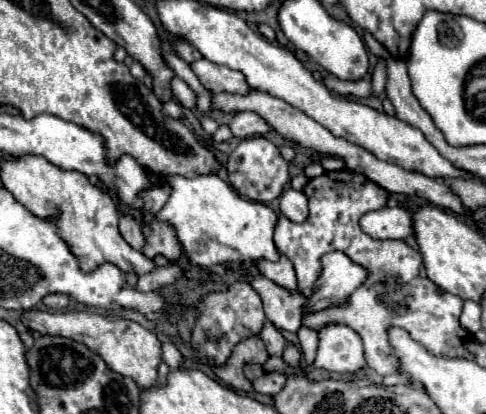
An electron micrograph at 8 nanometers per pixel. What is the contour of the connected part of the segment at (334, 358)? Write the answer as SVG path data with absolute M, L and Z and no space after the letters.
M324 325L318 331L320 343L314 362L304 368L304 374L322 368L336 373L354 373L366 365L362 339L348 325Z

